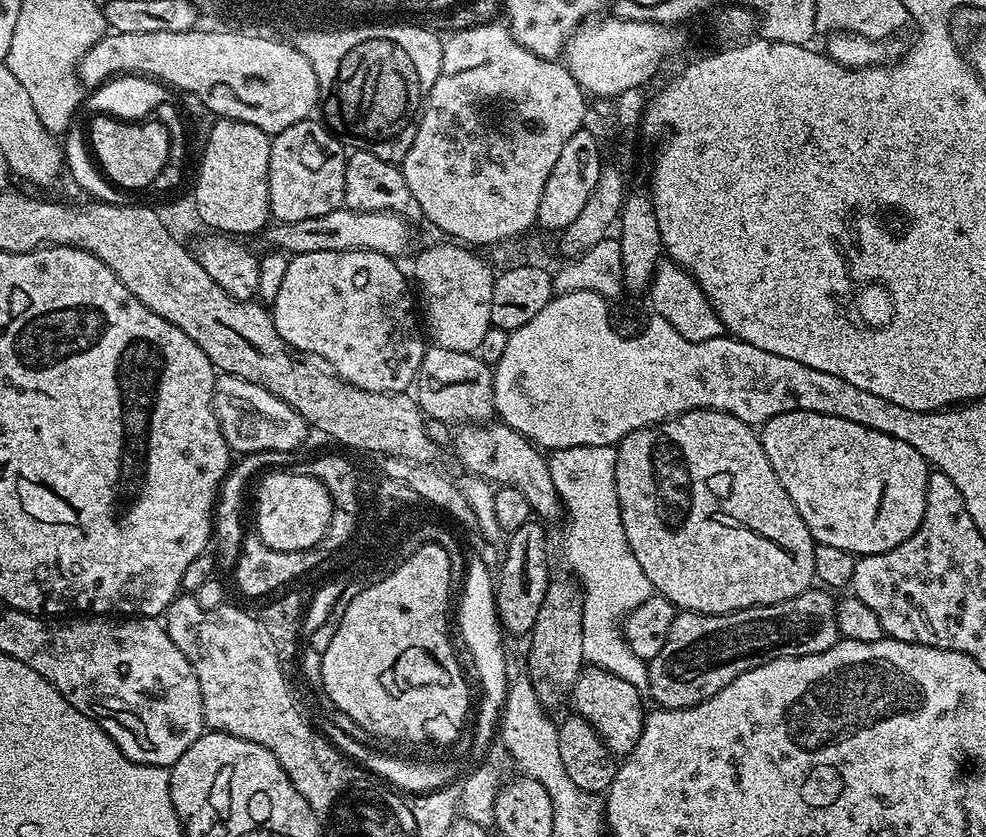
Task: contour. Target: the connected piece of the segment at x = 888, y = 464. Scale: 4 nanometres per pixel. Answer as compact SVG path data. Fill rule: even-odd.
M817 412L778 414L762 425L758 435L762 446L766 450L766 458L770 458L770 466L774 466L774 474L778 474L778 482L782 482L786 494L790 494L790 502L794 502L794 506L798 506L798 514L802 514L802 522L806 522L812 539L817 544L838 546L838 550L853 552L859 558L882 554L886 550L894 550L894 546L906 542L906 538L910 538L910 534L914 534L914 530L918 530L926 510L926 486L930 475L930 465L927 460L922 458L922 454L918 454L918 450L914 450L914 446L910 446L890 434L882 434L878 430L870 430L858 422L850 422L846 418L834 418L833 416L818 414Z

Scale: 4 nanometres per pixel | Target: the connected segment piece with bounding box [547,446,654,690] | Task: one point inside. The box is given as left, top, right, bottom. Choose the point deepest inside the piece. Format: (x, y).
(612, 583)

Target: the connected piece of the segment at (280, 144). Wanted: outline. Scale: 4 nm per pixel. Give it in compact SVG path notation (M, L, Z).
M319 119L294 122L294 126L275 133L271 142L268 210L273 221L302 222L302 218L318 218L344 204L345 145Z

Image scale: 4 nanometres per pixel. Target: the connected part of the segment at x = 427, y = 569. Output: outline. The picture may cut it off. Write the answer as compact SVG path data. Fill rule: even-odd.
M424 544L416 552L407 556L384 580L362 590L360 594L346 606L340 614L334 638L330 638L330 646L321 655L321 672L318 681L328 700L344 716L349 716L358 727L372 736L381 736L384 740L401 740L404 744L452 744L460 736L464 728L464 719L469 719L468 684L460 673L460 664L456 661L456 652L452 649L452 640L448 637L448 599L450 599L450 561L446 550L438 544Z

